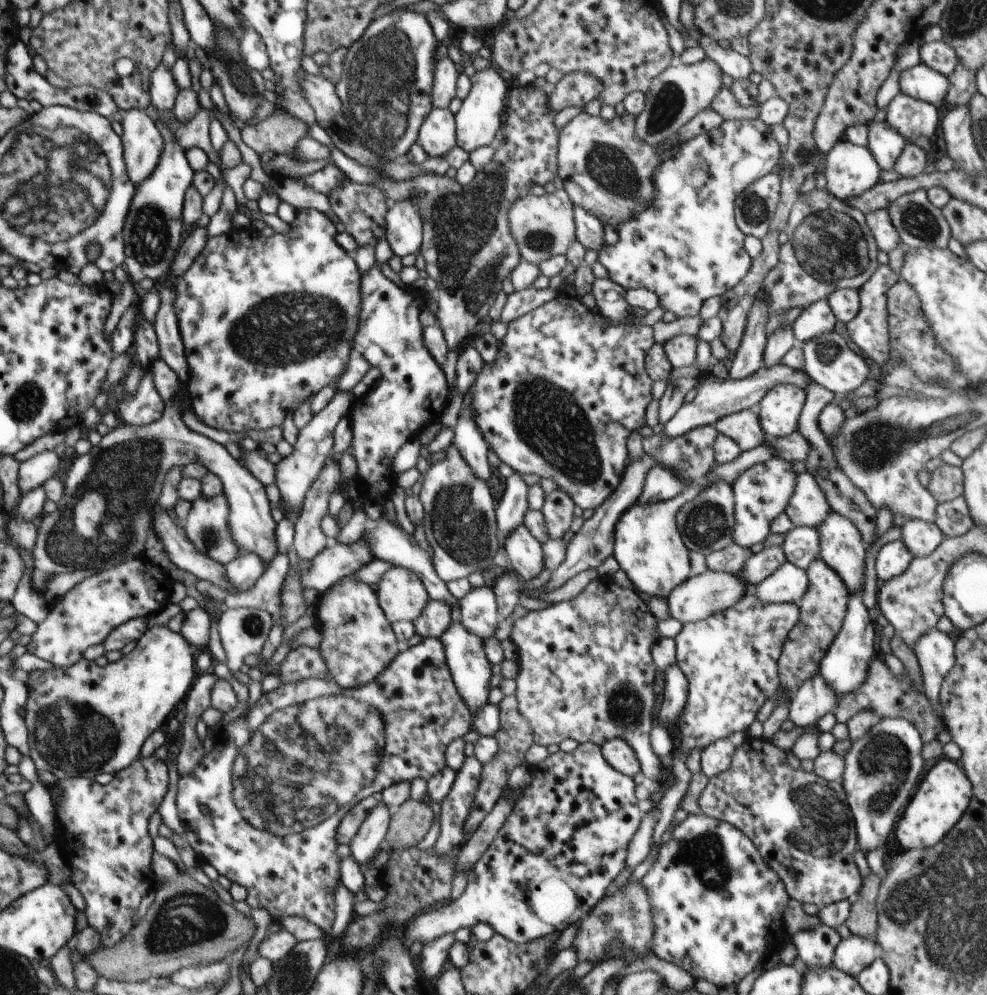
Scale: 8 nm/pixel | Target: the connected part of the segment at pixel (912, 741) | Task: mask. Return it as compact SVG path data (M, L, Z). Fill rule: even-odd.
M881 719L863 738L852 743L852 748L845 756L845 770L841 782L853 817L852 828L857 833L857 847L865 854L876 848L885 848L890 832L895 830L924 776L928 765L921 756L924 744L921 736L921 729L916 729L915 723L909 719Z

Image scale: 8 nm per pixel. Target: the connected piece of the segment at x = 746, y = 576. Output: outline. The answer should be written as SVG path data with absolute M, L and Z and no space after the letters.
M782 545L762 548L760 553L754 553L746 562L744 571L741 571L738 576L747 583L747 586L754 589L786 562Z

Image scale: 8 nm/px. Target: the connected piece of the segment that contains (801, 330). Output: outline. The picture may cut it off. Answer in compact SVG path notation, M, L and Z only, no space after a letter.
M823 299L804 309L792 330L797 343L802 345L822 334L833 332L836 322L827 300Z

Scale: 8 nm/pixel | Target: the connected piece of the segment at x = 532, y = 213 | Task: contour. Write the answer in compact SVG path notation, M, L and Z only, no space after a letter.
M565 190L552 194L529 195L518 198L508 210L508 228L515 238L521 260L538 265L554 256L565 256L576 241L574 205Z

